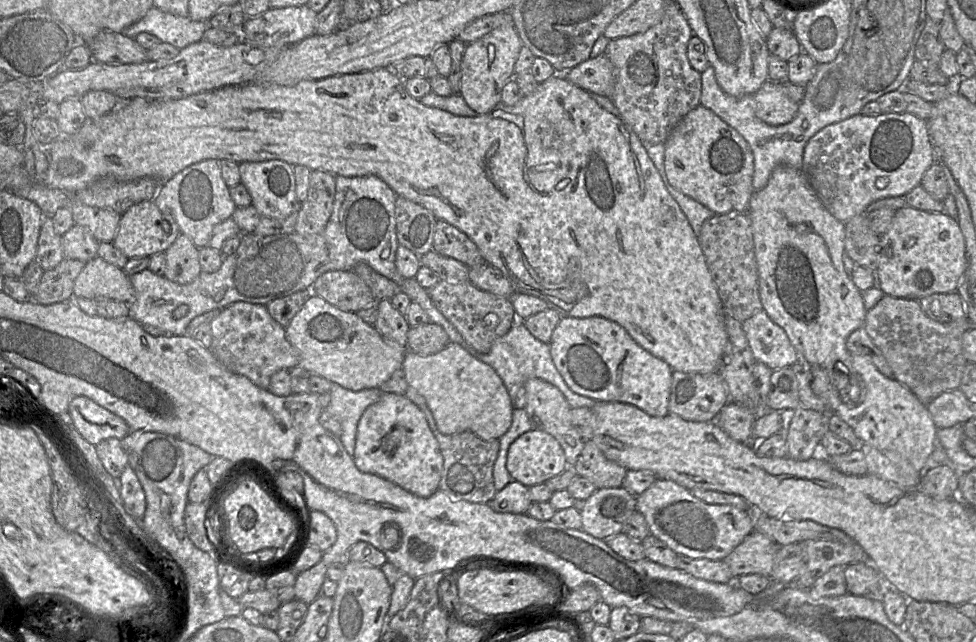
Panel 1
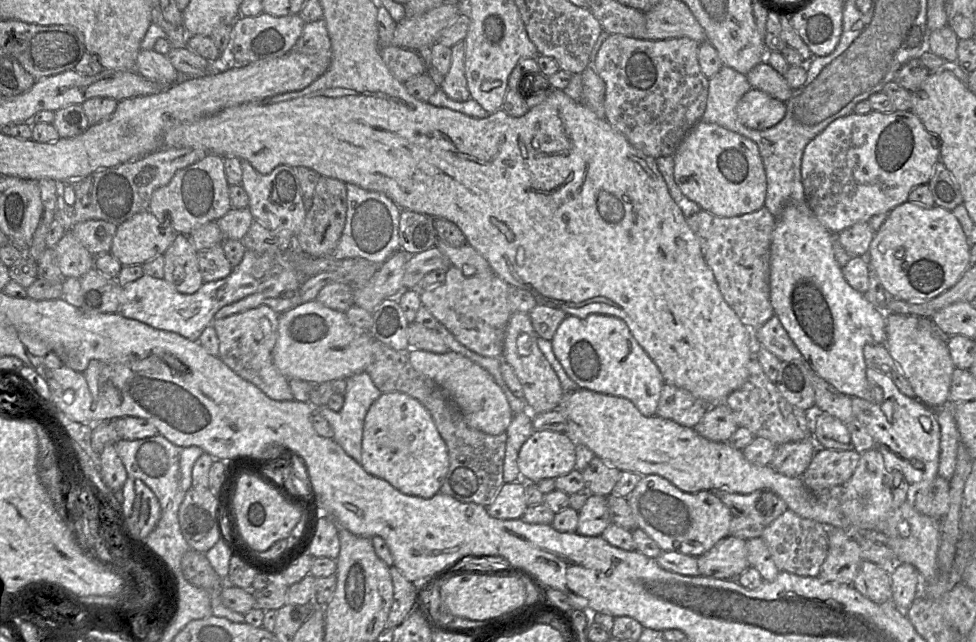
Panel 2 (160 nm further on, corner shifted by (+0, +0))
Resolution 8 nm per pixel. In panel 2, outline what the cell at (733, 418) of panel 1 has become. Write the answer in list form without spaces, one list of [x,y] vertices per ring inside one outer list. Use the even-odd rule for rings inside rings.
[[[725,403],[711,405],[694,430],[714,442],[727,442],[738,429],[734,415]]]

